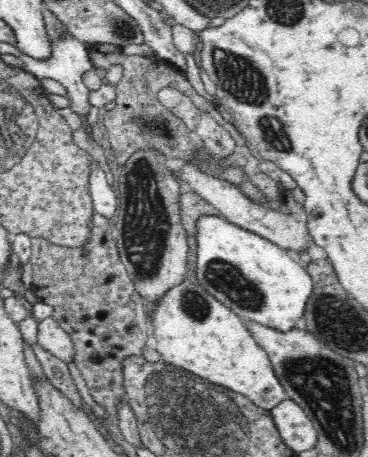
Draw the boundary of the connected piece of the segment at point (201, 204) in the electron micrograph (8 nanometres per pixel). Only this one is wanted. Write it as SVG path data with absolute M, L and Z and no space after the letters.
M194 191L180 192L180 208L182 208L182 226L192 236L198 234L198 220L202 216L224 218L220 210Z

